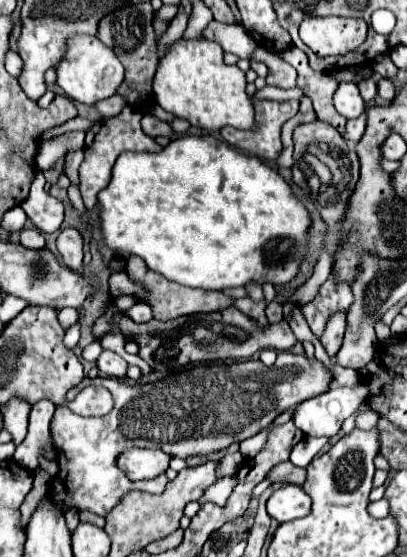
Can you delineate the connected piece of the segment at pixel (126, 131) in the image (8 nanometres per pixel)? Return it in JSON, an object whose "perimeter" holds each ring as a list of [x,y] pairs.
{"perimeter":[[[123,112],[121,116],[105,118],[105,120],[93,124],[93,128],[89,130],[89,134],[85,138],[85,160],[79,168],[79,192],[81,192],[83,202],[89,210],[97,204],[97,194],[109,184],[111,168],[113,168],[117,156],[125,150],[157,152],[157,150],[161,150],[161,146],[157,146],[153,138],[143,134],[143,130],[139,126],[139,118],[135,118],[135,114],[131,114],[131,112]]]}

